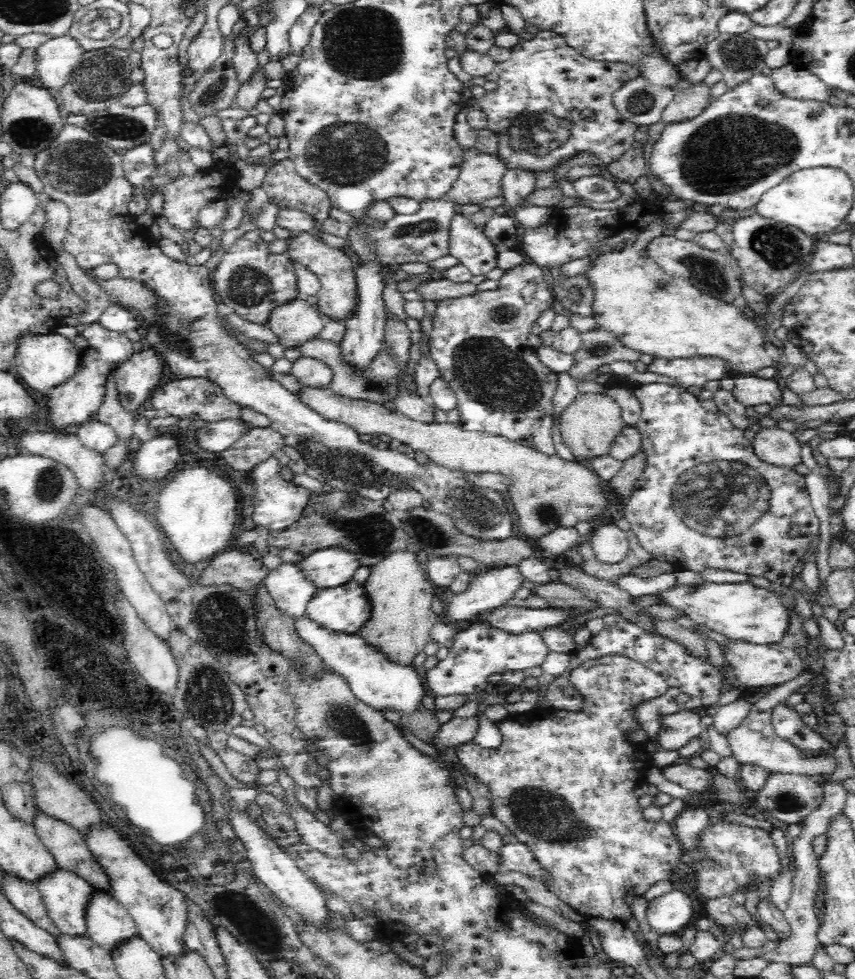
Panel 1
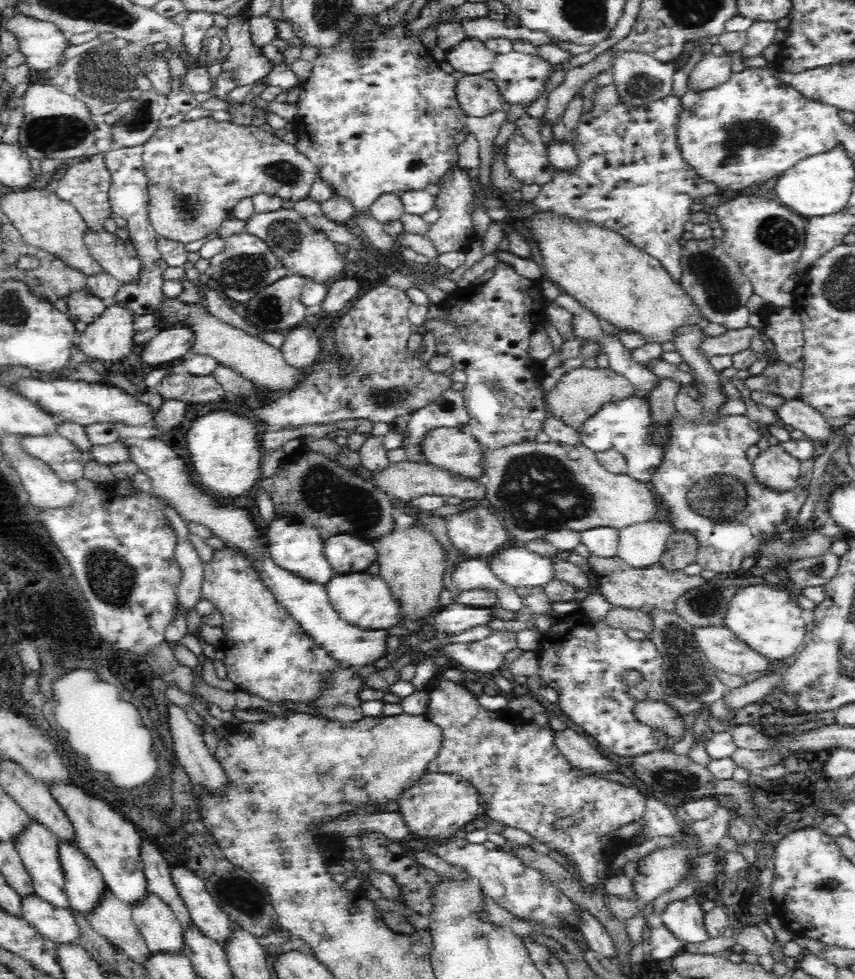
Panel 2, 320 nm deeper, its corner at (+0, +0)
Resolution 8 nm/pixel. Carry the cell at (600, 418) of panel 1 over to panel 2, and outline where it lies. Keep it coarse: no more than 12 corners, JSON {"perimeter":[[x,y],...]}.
{"perimeter":[[574,368],[546,394],[550,414],[577,431],[634,395],[610,368]]}

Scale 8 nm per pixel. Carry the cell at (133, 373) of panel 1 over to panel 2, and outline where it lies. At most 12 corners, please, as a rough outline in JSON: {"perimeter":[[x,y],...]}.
{"perimeter":[[157,329],[142,351],[148,366],[178,363],[191,348],[192,331]]}

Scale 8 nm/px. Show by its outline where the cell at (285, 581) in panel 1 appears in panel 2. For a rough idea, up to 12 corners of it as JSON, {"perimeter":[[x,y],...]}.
{"perimeter":[[269,523],[271,562],[323,585],[335,576],[318,529]]}

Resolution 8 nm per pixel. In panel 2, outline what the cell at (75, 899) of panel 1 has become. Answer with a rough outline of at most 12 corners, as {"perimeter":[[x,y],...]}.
{"perimeter":[[42,824],[14,847],[35,893],[69,908],[58,840]]}

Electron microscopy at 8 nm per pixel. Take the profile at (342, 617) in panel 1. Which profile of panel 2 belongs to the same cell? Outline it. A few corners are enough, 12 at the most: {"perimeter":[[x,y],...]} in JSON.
{"perimeter":[[379,574],[335,575],[325,587],[352,626],[375,631],[402,619]]}

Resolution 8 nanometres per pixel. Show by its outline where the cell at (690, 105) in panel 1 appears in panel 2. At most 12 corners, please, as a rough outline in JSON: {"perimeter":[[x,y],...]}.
{"perimeter":[[730,52],[704,55],[689,91],[720,87],[733,74]]}

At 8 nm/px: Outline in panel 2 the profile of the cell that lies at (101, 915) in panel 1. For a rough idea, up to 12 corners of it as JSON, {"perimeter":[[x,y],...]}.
{"perimeter":[[58,840],[69,909],[89,919],[106,888],[77,846]]}

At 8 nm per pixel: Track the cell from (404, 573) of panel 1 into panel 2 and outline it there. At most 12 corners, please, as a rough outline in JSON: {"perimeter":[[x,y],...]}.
{"perimeter":[[413,524],[373,543],[401,618],[437,610],[450,557]]}

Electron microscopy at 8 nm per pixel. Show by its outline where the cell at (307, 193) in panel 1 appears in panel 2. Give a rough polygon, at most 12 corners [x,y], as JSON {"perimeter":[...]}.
{"perimeter":[[210,116],[142,147],[156,234],[184,244],[239,200],[298,202],[318,167]]}

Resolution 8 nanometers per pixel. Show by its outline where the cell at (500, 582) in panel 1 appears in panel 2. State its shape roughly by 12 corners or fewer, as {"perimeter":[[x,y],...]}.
{"perimeter":[[511,542],[488,559],[508,586],[546,586],[554,561]]}

